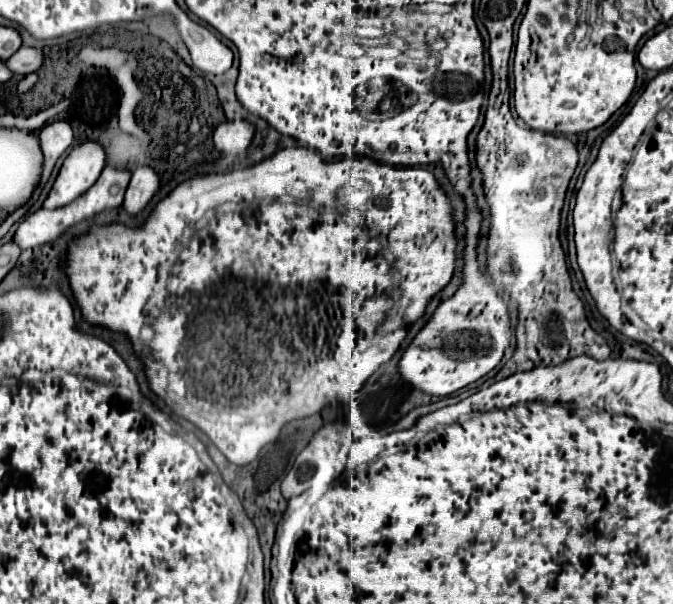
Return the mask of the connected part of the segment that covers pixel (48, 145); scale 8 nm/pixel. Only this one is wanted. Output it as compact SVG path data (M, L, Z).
M55 121L41 129L41 151L45 157L43 163L43 175L51 175L51 169L55 167L57 159L71 147L73 143L73 129L67 121Z

